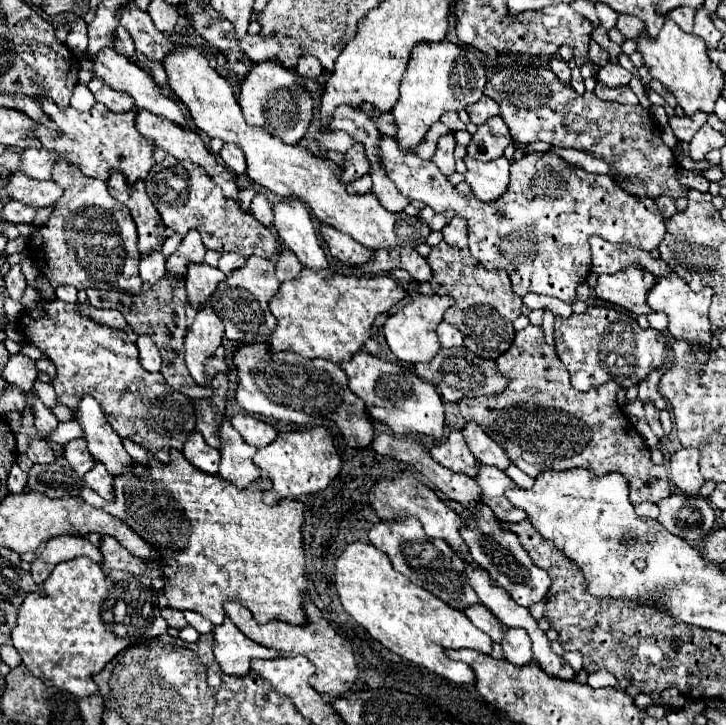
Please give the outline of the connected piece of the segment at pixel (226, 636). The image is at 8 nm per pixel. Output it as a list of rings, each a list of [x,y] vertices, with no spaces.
[[[225,618],[221,626],[215,626],[215,658],[221,666],[221,670],[229,676],[247,676],[251,674],[251,660],[265,658],[275,660],[281,658],[277,650],[267,650],[265,646],[259,646],[251,642],[245,634],[239,634],[239,628]]]

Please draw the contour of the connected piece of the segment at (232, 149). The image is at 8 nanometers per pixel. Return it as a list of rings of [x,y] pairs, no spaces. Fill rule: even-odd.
[[[225,144],[221,148],[221,152],[219,152],[219,158],[225,162],[225,166],[231,172],[235,172],[235,174],[243,174],[245,172],[245,156],[243,156],[243,152],[237,146]]]

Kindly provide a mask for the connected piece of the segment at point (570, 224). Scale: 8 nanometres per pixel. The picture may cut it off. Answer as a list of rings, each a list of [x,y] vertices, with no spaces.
[[[383,136],[379,140],[381,148],[381,160],[387,174],[393,184],[399,188],[401,194],[409,196],[411,200],[421,200],[427,206],[431,206],[435,212],[443,210],[455,210],[455,214],[467,218],[469,226],[469,250],[471,254],[487,268],[499,268],[509,272],[513,290],[519,296],[525,296],[527,292],[535,294],[547,294],[555,296],[567,304],[573,304],[577,300],[575,288],[577,284],[587,280],[587,274],[591,272],[591,250],[589,250],[589,236],[597,234],[607,242],[617,244],[629,244],[641,250],[655,250],[665,234],[665,220],[661,218],[661,212],[657,204],[651,198],[635,198],[627,194],[623,188],[619,188],[611,176],[605,174],[589,174],[577,166],[571,166],[563,158],[559,158],[553,152],[541,152],[541,154],[525,154],[521,160],[511,164],[511,184],[509,190],[501,196],[501,200],[495,202],[481,202],[475,194],[459,194],[443,174],[439,174],[439,168],[431,160],[421,160],[419,156],[411,152],[401,152],[397,142],[389,136]]]

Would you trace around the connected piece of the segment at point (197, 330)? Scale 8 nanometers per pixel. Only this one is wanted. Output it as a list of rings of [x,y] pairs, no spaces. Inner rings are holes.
[[[205,306],[205,310],[197,312],[197,318],[185,336],[185,362],[193,380],[199,386],[207,386],[203,366],[205,360],[215,354],[221,342],[223,342],[223,322],[209,306]]]

